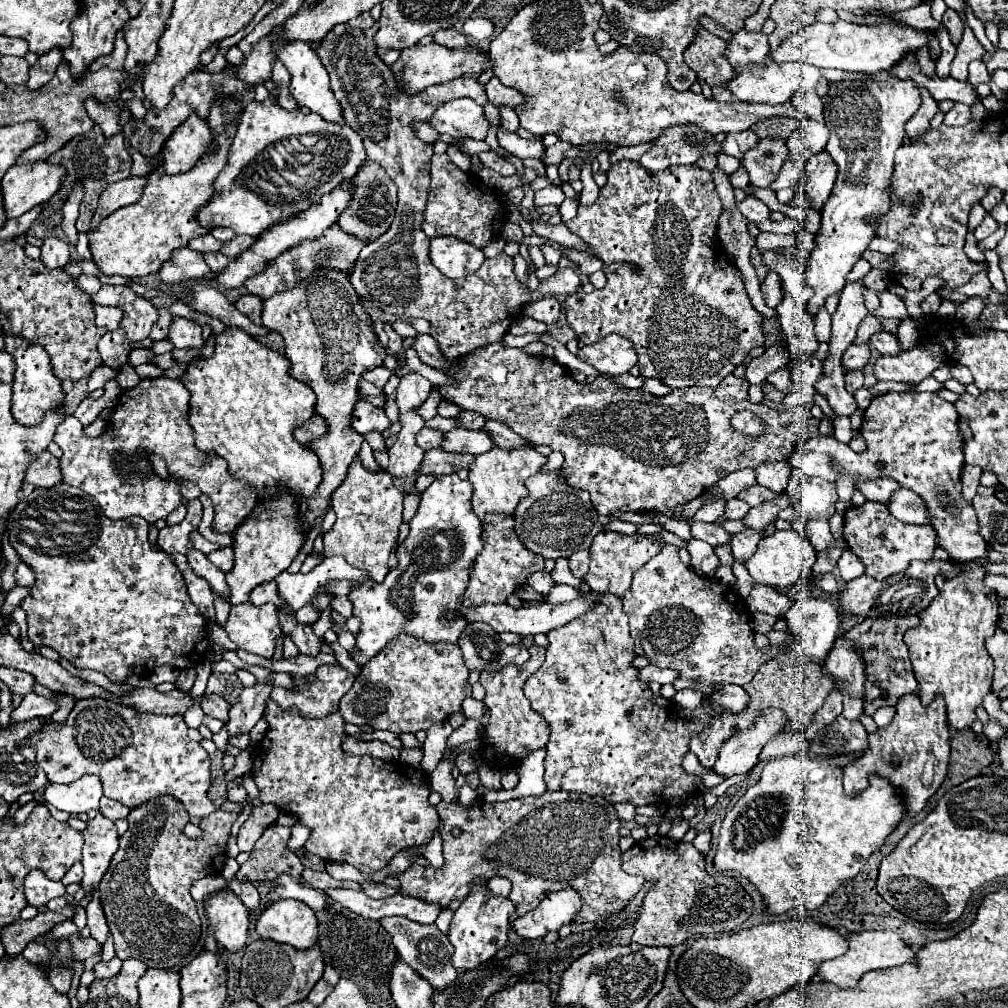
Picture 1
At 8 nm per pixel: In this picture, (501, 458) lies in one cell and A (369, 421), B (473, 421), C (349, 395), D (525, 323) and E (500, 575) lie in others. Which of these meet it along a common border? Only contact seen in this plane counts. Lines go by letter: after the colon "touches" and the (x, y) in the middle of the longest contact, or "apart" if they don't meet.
A: apart
B: apart
C: apart
D: apart
E: touches (496, 512)

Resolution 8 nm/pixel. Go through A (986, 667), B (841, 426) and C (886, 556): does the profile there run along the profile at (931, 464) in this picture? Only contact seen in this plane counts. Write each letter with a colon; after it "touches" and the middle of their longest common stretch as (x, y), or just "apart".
A: touches (969, 561)
B: touches (839, 441)
C: touches (934, 531)

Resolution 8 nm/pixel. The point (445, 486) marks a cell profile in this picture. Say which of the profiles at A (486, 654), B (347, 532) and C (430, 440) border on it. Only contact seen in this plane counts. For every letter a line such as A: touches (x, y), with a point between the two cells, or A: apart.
A: touches (461, 633)
B: touches (359, 568)
C: apart

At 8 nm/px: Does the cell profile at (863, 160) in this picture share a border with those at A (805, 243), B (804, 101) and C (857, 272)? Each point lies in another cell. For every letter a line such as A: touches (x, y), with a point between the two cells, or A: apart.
A: touches (815, 243)
B: touches (823, 110)
C: touches (850, 270)

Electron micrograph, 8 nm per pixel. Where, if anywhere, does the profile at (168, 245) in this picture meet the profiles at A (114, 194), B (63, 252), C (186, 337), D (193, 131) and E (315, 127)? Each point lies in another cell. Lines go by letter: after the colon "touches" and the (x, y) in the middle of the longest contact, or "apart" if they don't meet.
A: touches (122, 207)
B: apart
C: apart
D: touches (199, 158)
E: touches (214, 187)

